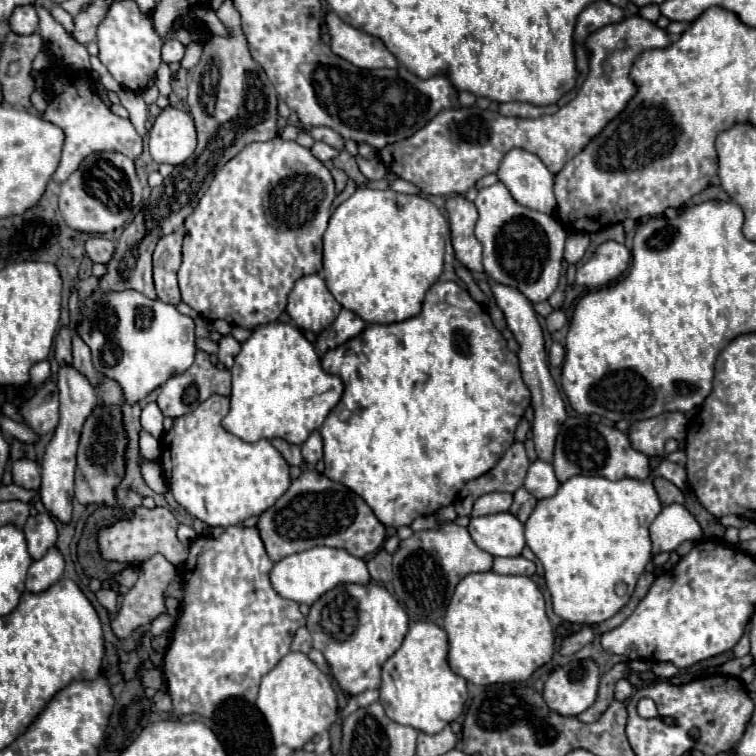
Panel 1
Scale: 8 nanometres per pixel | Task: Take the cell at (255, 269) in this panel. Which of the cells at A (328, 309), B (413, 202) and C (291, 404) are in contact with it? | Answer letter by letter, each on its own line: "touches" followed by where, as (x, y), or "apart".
A: touches (294, 285)
B: touches (324, 233)
C: touches (264, 323)

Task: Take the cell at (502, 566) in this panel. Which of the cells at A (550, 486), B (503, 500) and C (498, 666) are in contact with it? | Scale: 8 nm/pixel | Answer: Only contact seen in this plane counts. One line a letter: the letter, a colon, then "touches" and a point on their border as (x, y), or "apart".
A: apart
B: apart
C: touches (512, 574)

